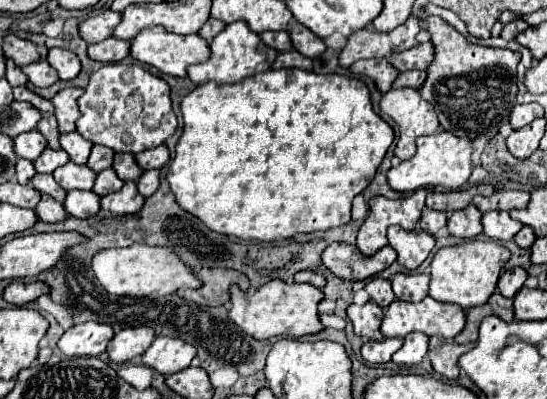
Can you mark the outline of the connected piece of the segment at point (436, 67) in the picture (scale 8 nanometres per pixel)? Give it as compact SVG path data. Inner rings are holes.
M428 17L426 21L436 53L428 67L428 79L420 89L422 97L434 105L442 129L468 139L494 137L498 129L508 123L512 107L516 105L516 67L520 53L470 43L442 17Z

